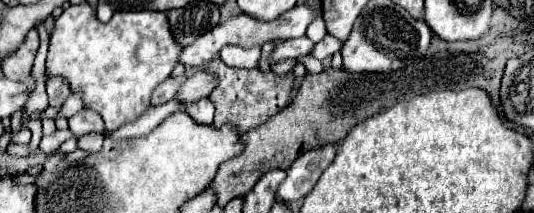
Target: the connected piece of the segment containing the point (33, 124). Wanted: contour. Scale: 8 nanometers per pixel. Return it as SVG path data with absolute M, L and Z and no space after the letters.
M31 119L27 122L27 126L32 133L31 143L29 145L31 145L31 150L34 152L39 149L39 144L43 136L42 124L39 119Z

